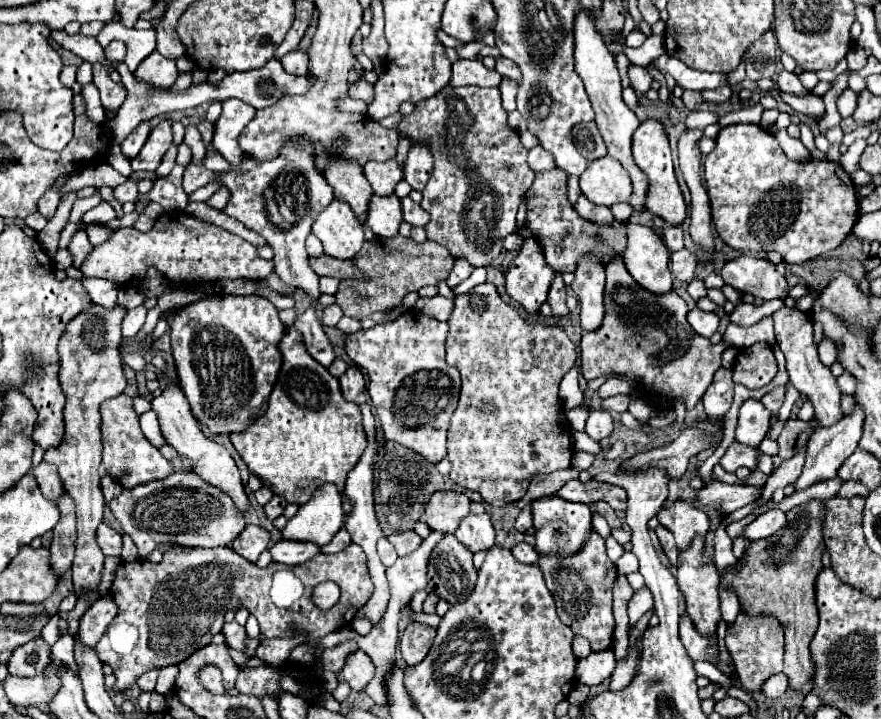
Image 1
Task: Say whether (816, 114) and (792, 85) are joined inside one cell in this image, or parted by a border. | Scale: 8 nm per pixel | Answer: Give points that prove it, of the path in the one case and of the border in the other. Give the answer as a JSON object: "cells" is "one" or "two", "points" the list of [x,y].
{"cells":"two","points":[[781,91],[784,91],[788,94],[798,95],[801,97],[814,94]]}

